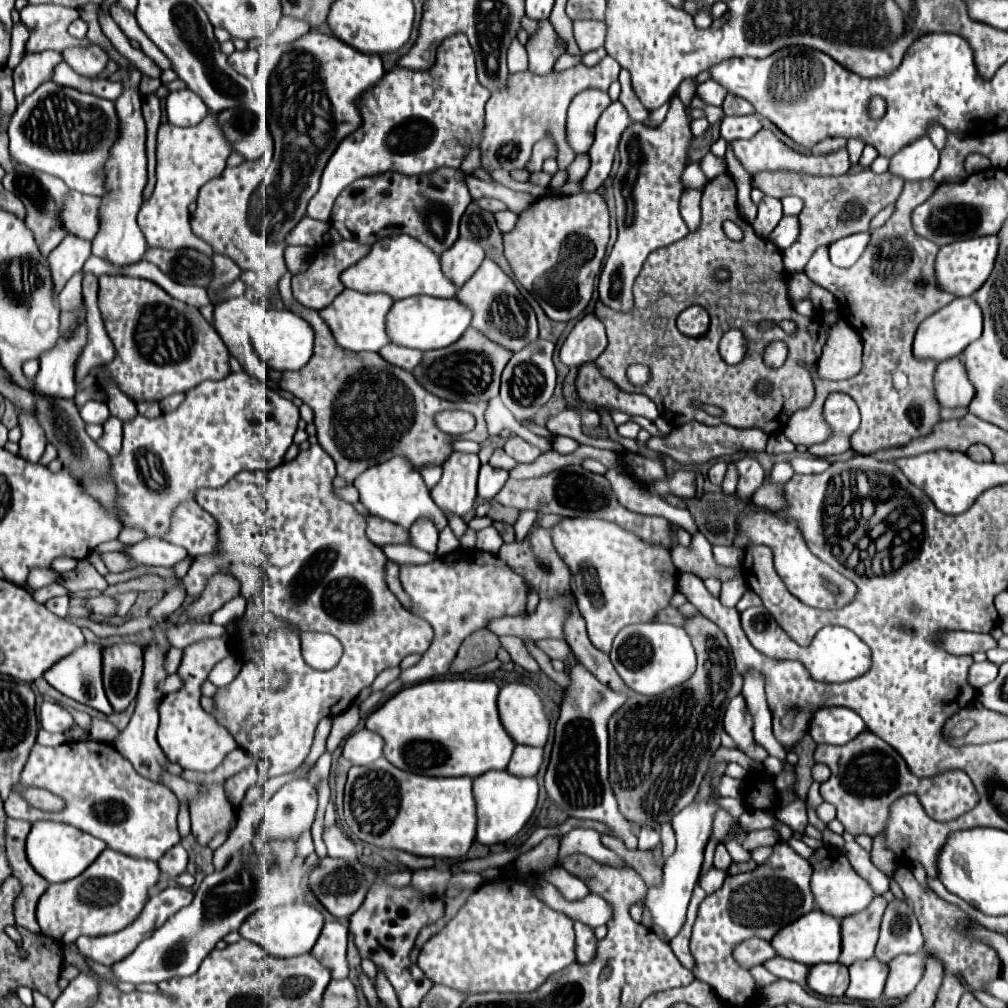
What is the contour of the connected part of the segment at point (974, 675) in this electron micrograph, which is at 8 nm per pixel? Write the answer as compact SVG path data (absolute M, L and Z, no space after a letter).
M980 662L980 664L972 664L970 668L970 684L980 690L984 684L992 682L998 676L998 666L992 662Z

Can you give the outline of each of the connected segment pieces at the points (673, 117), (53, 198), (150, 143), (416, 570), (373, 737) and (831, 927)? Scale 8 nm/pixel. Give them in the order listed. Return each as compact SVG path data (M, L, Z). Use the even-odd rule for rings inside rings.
M678 96L672 98L666 120L658 128L632 124L620 138L620 168L612 182L616 196L618 240L600 274L600 300L614 310L632 308L632 284L640 274L648 254L686 236L688 226L678 212L682 194L680 174L686 166L686 150L692 132L686 120L686 108Z
M20 164L14 166L14 172L4 176L2 184L4 184L4 188L8 192L16 194L24 202L24 206L26 206L26 222L34 230L34 236L36 236L36 242L38 242L42 254L50 254L64 240L64 236L68 234L68 230L60 222L58 214L60 214L60 208L62 208L64 198L70 192L70 188L60 178L52 178L52 176L48 176L44 172L36 172L36 170L24 168Z
M155 93L146 96L142 103L142 113L146 123L146 154L147 154L147 171L148 181L144 189L144 196L151 196L155 183L156 168L156 135L160 126L161 107L160 99Z
M458 548L456 552L422 566L402 564L400 582L412 600L410 612L414 616L422 616L434 628L432 646L424 652L422 660L416 666L400 672L398 680L404 682L404 686L444 676L466 636L484 628L492 618L516 616L526 608L524 578L512 572L500 558L480 550Z
M360 728L346 738L342 756L354 766L368 766L384 756L384 740L378 734Z
M812 910L806 916L802 916L800 920L782 928L780 934L776 934L776 938L772 940L772 946L776 948L778 956L802 962L806 966L814 966L820 962L836 962L840 956L840 950L842 950L840 928L842 928L842 924L838 918L824 914L820 910Z

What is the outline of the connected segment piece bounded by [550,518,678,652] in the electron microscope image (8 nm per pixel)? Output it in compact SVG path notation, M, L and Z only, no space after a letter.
M562 518L550 528L550 534L556 552L572 572L572 592L586 620L588 636L602 652L610 652L614 636L624 626L650 622L658 610L668 606L678 572L666 548L648 546L618 524L594 518Z

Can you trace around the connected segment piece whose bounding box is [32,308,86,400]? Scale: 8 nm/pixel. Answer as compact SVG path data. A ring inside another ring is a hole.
M82 308L82 312L62 312L58 346L40 356L40 370L38 370L36 378L32 378L32 392L36 396L72 400L76 394L74 366L76 366L76 360L78 360L80 352L84 350L84 346L86 346L86 312L84 312L84 308Z

